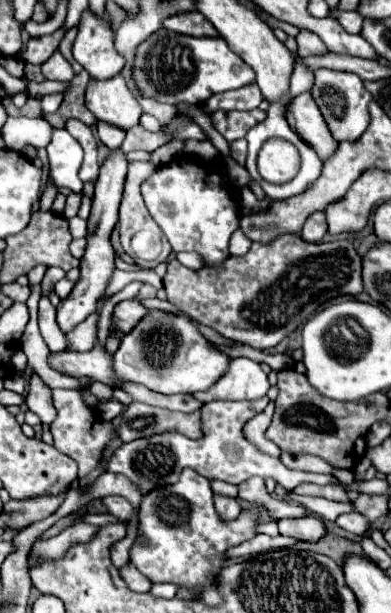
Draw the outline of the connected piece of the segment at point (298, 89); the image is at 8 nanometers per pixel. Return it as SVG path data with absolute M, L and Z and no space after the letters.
M304 61L296 63L294 67L294 75L292 75L292 89L290 89L290 95L300 95L304 91L310 91L314 85L314 71L308 69L304 65Z

